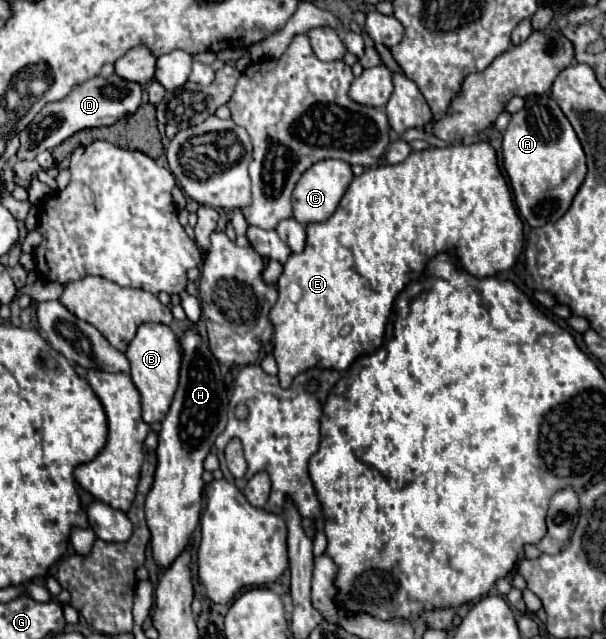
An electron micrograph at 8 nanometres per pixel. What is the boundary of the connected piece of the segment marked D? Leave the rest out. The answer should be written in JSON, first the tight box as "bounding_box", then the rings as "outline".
{"bounding_box":[17,73,141,159],"outline":[[[113,73],[109,77],[97,75],[93,79],[87,79],[87,81],[83,81],[83,85],[75,85],[75,89],[63,101],[47,103],[35,115],[35,119],[29,123],[29,127],[19,133],[21,147],[17,151],[17,157],[35,159],[41,151],[51,151],[53,147],[57,147],[59,143],[63,143],[65,139],[69,139],[73,133],[77,133],[81,129],[107,127],[107,125],[121,121],[123,117],[135,113],[139,109],[139,105],[141,105],[141,85],[139,83],[127,81],[127,79],[119,77],[117,73]]]}

